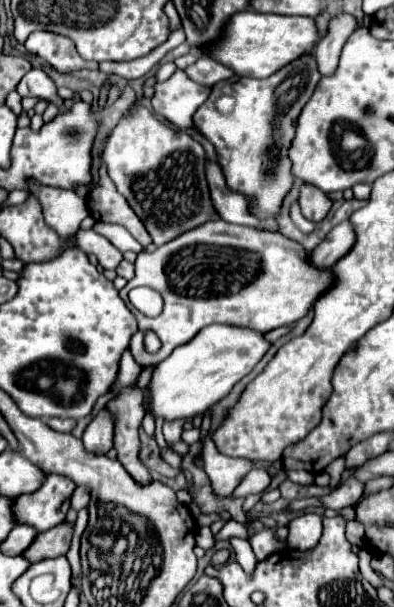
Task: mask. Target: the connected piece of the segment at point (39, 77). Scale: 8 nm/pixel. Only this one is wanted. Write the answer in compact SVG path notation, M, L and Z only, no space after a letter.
M31 69L23 79L21 83L17 85L17 93L21 97L43 97L48 102L54 103L59 112L66 111L64 107L64 101L57 95L57 87L55 83L47 77L47 73L43 69Z

